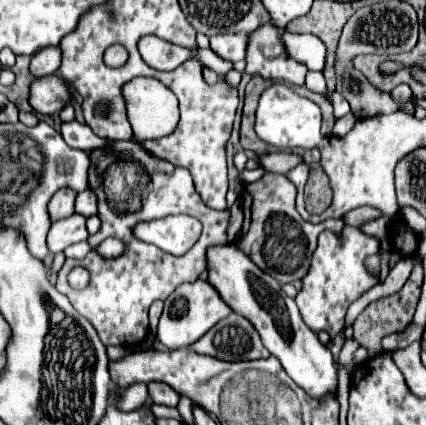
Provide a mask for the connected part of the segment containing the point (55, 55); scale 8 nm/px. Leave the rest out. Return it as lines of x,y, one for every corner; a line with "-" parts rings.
48,47
48,49
42,49
40,53
36,53
32,57
30,71
36,77
46,77
52,73
58,73
60,63
62,63
62,49
60,47

